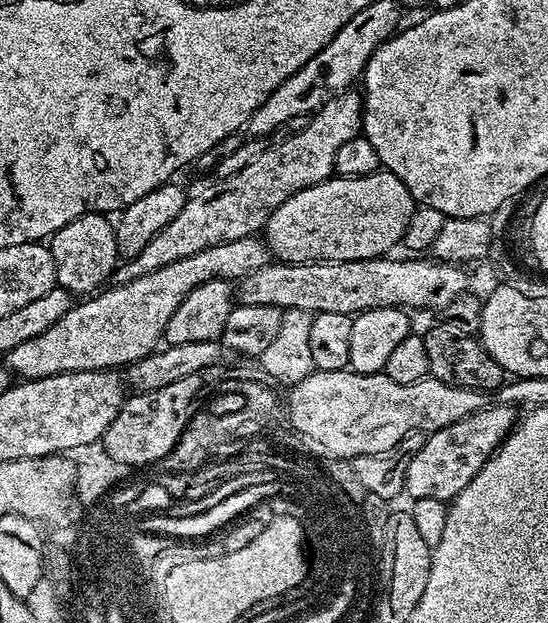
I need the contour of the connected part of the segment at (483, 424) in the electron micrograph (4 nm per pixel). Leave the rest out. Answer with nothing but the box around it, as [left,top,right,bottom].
[404,402,518,502]

